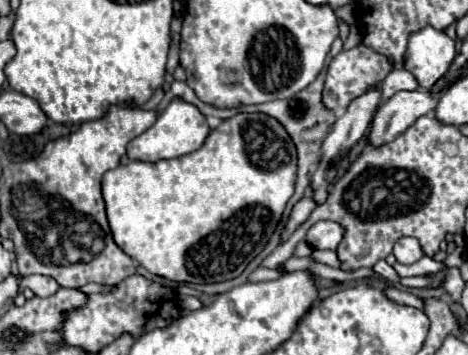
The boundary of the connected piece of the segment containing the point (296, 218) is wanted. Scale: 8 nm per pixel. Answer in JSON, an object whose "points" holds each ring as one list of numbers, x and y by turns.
{"points":[[307,197,307,199,301,199,297,205,295,205,295,209,293,209,293,213,291,213,291,219,289,219,289,223,287,223,287,227,285,227,285,233,283,233,283,241,287,241,289,239,289,235,309,217,309,213,315,209,315,203,313,203,313,199,311,197]]}

